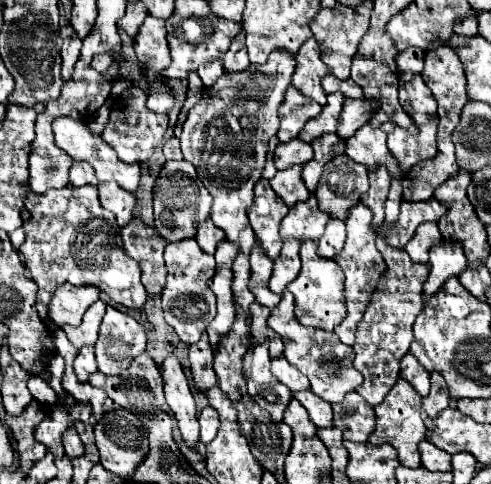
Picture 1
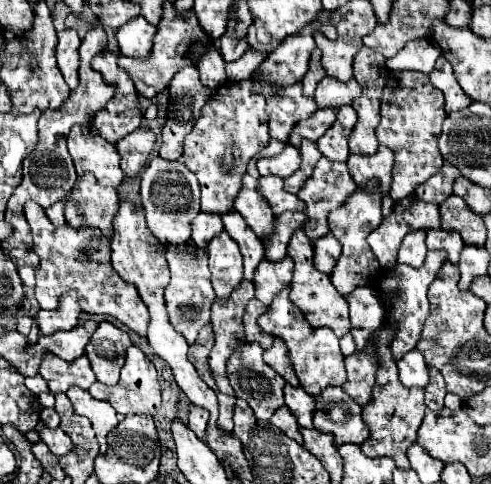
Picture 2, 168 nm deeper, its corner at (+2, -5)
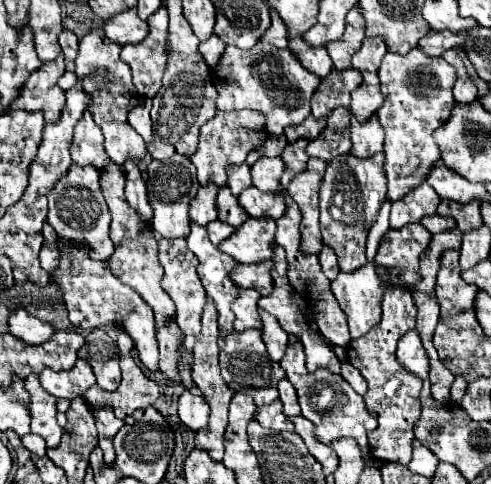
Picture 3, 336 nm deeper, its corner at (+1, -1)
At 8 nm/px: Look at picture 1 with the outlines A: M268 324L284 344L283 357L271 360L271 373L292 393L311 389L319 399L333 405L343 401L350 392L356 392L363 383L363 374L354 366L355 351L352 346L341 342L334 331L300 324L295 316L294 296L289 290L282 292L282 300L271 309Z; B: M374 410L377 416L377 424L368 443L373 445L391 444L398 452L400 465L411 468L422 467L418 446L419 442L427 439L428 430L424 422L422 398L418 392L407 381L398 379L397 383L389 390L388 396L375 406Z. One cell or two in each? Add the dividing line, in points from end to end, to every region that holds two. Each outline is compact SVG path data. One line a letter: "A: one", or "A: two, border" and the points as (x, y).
A: two, border (283, 357), (307, 378), (310, 388)
B: one

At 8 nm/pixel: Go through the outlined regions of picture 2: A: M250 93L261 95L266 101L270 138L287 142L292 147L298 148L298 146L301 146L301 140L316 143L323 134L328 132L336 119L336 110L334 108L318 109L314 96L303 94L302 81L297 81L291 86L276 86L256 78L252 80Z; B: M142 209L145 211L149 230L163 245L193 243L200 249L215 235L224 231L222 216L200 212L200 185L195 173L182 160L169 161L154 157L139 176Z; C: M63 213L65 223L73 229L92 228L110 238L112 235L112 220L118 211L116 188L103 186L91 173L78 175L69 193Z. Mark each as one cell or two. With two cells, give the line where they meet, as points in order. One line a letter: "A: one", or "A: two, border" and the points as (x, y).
A: two, border (318, 109), (299, 120), (292, 127), (287, 142)
B: two, border (200, 212), (192, 219), (190, 224), (191, 242)
C: one

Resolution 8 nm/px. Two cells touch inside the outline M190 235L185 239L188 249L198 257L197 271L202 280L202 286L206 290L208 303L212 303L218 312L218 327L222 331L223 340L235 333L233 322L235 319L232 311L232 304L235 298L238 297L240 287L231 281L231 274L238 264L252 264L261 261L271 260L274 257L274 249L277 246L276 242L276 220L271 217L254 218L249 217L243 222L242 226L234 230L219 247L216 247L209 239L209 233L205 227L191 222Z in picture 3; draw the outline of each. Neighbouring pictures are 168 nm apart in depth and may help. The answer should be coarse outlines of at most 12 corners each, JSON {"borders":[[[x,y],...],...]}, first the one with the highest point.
{"borders":[[[249,217],[218,249],[239,264],[271,260],[276,220]],[[191,222],[185,239],[198,257],[208,303],[223,340],[235,333],[231,281],[238,261],[220,251],[205,227]]]}

